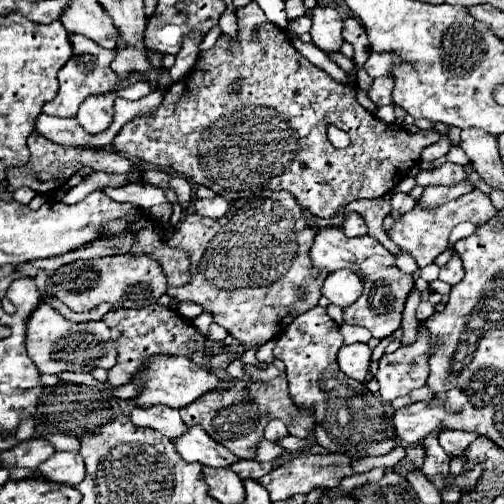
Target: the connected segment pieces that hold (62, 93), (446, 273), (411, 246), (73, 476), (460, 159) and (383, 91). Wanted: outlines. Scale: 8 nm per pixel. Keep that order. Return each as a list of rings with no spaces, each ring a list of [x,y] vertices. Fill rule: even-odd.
[[[72,34],[72,58],[64,64],[64,68],[58,72],[58,94],[54,100],[46,102],[42,112],[48,116],[60,116],[60,118],[74,118],[80,104],[88,98],[88,96],[96,96],[96,94],[108,94],[108,92],[116,92],[120,88],[126,88],[134,82],[142,82],[142,74],[140,72],[130,72],[128,78],[120,78],[112,68],[110,62],[116,56],[116,50],[106,50],[102,46],[98,46],[96,42],[92,42],[90,38],[82,36],[82,34]]]
[[[452,254],[452,258],[440,268],[440,280],[442,282],[448,282],[448,284],[456,284],[462,276],[464,276],[462,260],[460,260],[460,256]]]
[[[472,190],[448,204],[442,204],[440,208],[434,208],[434,210],[420,210],[420,208],[414,208],[412,212],[404,214],[396,224],[394,228],[388,232],[388,236],[406,252],[410,252],[416,260],[416,264],[422,268],[422,266],[428,266],[436,260],[436,256],[448,246],[448,238],[450,238],[450,232],[456,224],[460,222],[472,222],[472,224],[482,224],[484,220],[490,220],[492,216],[496,214],[496,208],[492,204],[492,200],[480,192],[480,190]]]
[[[56,452],[44,464],[40,464],[38,472],[52,482],[62,482],[70,486],[76,486],[86,476],[82,456],[72,452]]]
[[[452,144],[452,146],[450,146],[450,150],[448,150],[448,154],[446,154],[446,160],[456,162],[456,164],[460,164],[460,166],[470,164],[470,160],[464,156],[464,150],[462,150],[460,146],[456,146],[456,144]]]
[[[381,76],[374,79],[372,90],[368,92],[368,96],[376,106],[384,106],[384,104],[392,104],[392,90],[394,90],[394,78]]]

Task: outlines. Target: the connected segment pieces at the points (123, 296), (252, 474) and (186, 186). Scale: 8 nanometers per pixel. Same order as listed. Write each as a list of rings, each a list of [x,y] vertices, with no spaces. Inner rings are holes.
[[[124,254],[112,258],[96,258],[96,260],[76,260],[62,268],[58,268],[52,276],[54,288],[52,294],[62,300],[74,312],[86,312],[96,308],[102,302],[108,302],[112,308],[144,308],[148,304],[156,304],[158,298],[166,292],[166,276],[162,266],[150,254]]]
[[[239,459],[236,463],[232,464],[231,468],[242,480],[244,478],[254,478],[259,480],[264,475],[268,474],[274,465],[272,462],[258,463],[255,460]]]
[[[172,176],[172,180],[170,180],[170,188],[178,194],[178,202],[180,202],[180,206],[186,210],[188,208],[188,202],[190,202],[190,194],[192,194],[192,190],[190,190],[190,182],[184,178],[184,176]]]

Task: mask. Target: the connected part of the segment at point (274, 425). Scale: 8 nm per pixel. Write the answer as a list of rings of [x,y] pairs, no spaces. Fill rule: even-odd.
[[[280,420],[270,422],[270,424],[268,424],[268,428],[264,430],[264,438],[266,438],[266,440],[270,440],[272,444],[278,444],[278,442],[280,442],[280,438],[284,438],[284,436],[288,436],[288,430],[284,428],[284,424],[280,424]]]

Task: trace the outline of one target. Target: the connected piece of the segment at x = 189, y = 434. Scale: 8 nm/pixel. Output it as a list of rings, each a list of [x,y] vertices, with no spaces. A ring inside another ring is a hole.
[[[188,426],[188,430],[174,440],[174,446],[186,462],[200,462],[212,468],[226,468],[236,460],[228,448],[214,442],[200,426]]]

